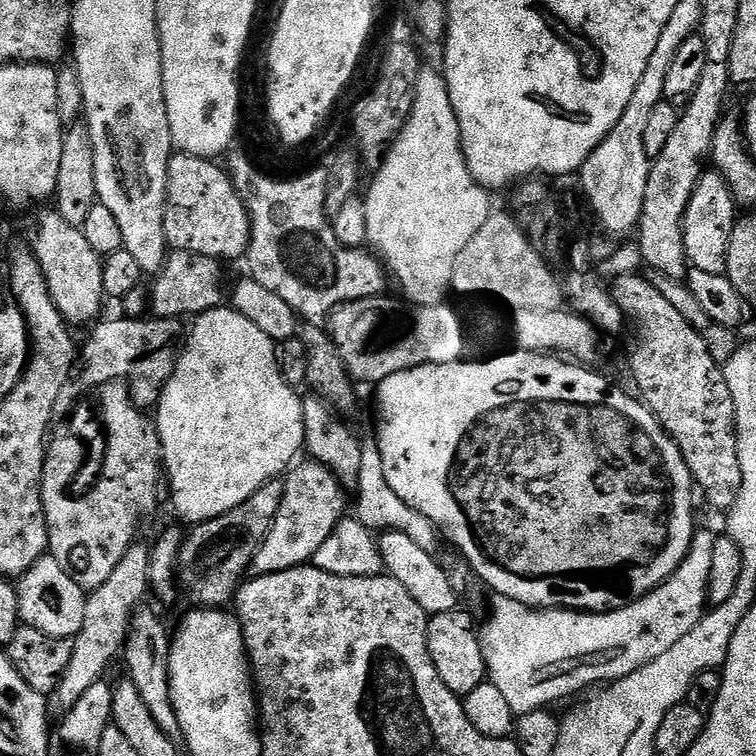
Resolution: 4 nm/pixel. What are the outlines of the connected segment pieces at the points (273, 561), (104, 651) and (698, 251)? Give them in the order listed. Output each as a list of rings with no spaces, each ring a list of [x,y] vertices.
[[[297,463],[287,473],[282,506],[278,506],[278,514],[261,542],[258,554],[252,560],[252,576],[265,576],[307,565],[312,556],[322,550],[322,542],[326,542],[326,538],[330,538],[341,520],[345,519],[346,492],[338,477],[326,466],[307,463]]]
[[[137,542],[122,554],[122,562],[114,566],[114,571],[110,573],[110,578],[102,582],[102,586],[91,589],[87,593],[86,602],[86,622],[82,622],[82,630],[72,640],[74,646],[74,658],[70,658],[70,667],[66,674],[62,676],[62,682],[56,687],[54,693],[54,704],[60,707],[61,713],[69,712],[90,690],[90,686],[101,683],[105,679],[104,671],[112,664],[112,659],[121,655],[124,639],[128,637],[128,627],[130,618],[134,614],[136,607],[141,605],[140,600],[150,592],[148,575],[150,574],[150,558],[152,553],[149,545]]]
[[[715,170],[708,171],[701,175],[698,186],[690,198],[690,206],[686,206],[684,241],[691,267],[706,274],[723,276],[728,270],[728,251],[732,231],[738,219],[738,205],[722,173]]]

